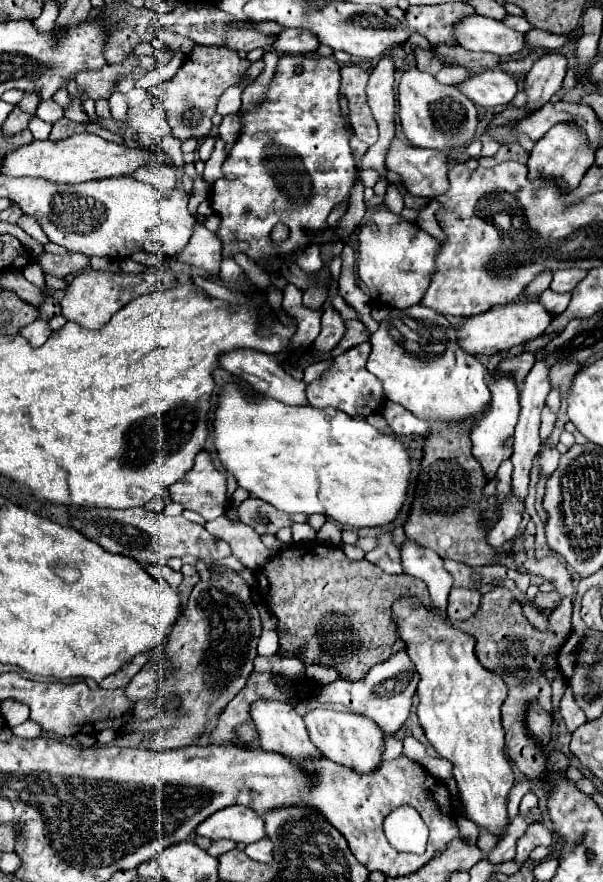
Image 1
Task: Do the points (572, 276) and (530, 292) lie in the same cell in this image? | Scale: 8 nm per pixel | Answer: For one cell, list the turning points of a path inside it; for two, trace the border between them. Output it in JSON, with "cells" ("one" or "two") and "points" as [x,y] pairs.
{"cells":"two","points":[[549,288],[553,278],[553,273]]}

